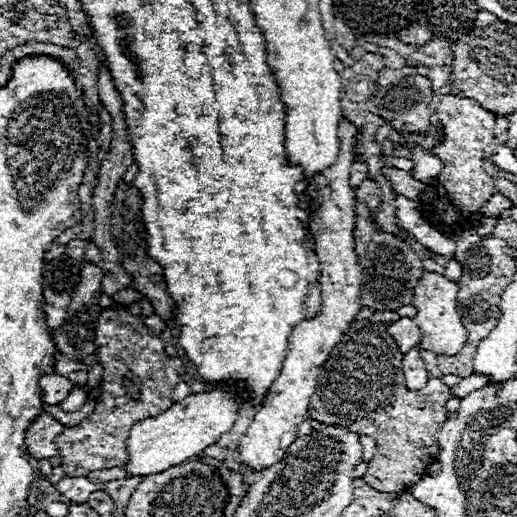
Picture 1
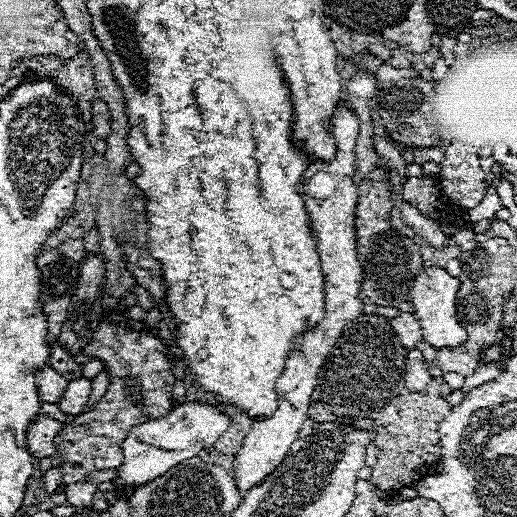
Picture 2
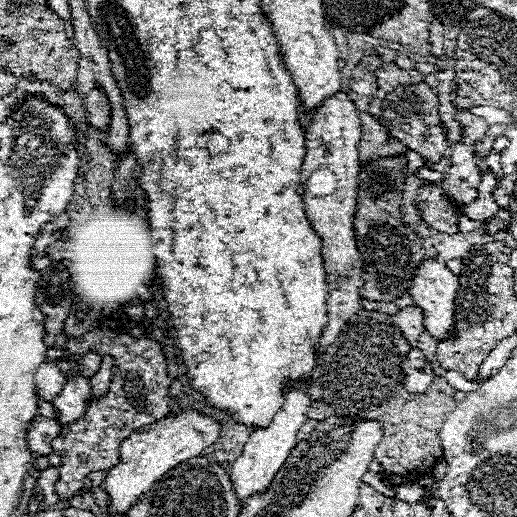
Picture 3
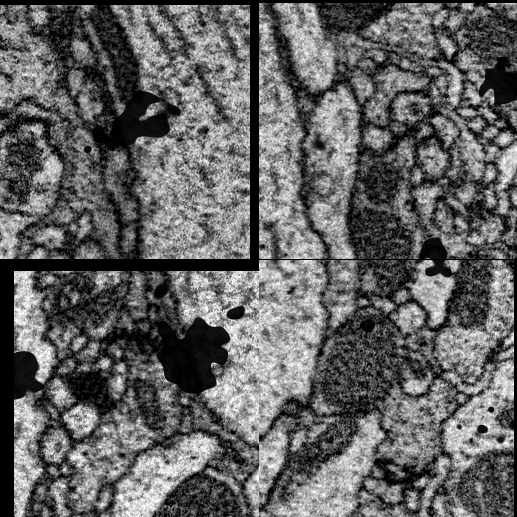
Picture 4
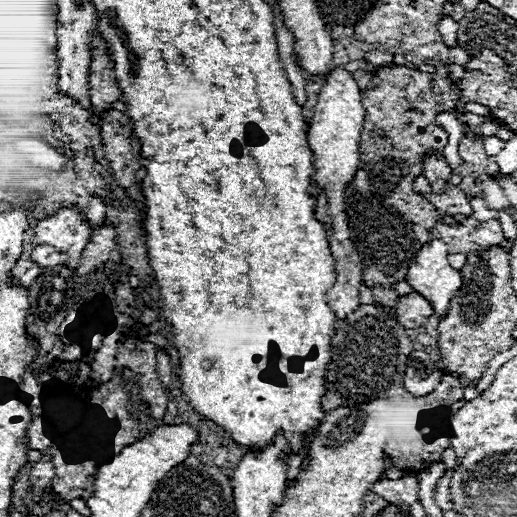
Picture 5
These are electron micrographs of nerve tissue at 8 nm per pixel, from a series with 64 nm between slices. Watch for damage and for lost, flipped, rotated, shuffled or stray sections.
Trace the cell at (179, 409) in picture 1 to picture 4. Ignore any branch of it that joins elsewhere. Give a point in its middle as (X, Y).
(156, 473)

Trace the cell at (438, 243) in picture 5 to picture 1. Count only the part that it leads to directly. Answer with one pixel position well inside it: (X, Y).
(442, 331)

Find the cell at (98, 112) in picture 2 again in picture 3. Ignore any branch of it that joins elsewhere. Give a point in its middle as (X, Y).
(99, 109)

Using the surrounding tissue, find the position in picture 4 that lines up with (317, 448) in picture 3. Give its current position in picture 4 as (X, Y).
(314, 449)

